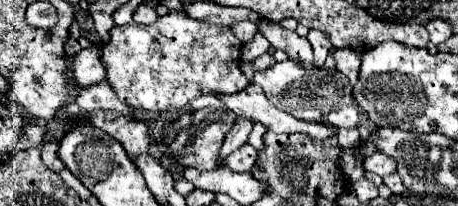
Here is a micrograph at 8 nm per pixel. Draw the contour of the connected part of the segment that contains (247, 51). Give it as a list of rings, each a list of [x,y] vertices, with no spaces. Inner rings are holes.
[[[256,33],[256,37],[254,37],[250,43],[244,43],[244,45],[242,45],[242,49],[240,49],[242,61],[246,61],[246,63],[248,63],[248,61],[254,61],[256,57],[264,55],[264,53],[268,51],[268,47],[270,47],[270,43],[264,41],[260,33]]]

